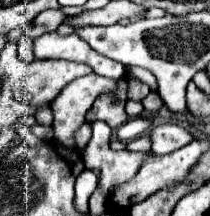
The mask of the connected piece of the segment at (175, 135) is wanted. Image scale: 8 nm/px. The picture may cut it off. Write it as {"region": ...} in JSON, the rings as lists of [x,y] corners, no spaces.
{"region":[[[164,123],[158,125],[150,131],[150,143],[152,143],[152,151],[156,155],[168,155],[184,145],[188,145],[194,137],[188,129],[176,125],[176,123]]]}

